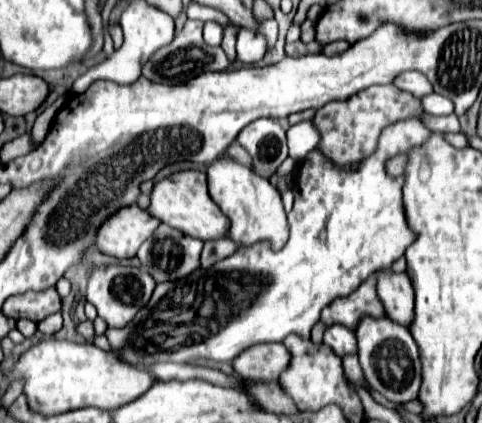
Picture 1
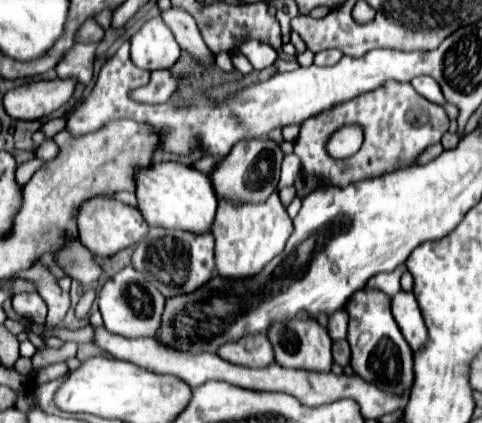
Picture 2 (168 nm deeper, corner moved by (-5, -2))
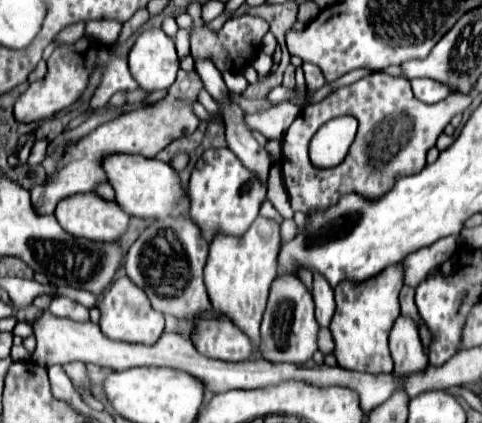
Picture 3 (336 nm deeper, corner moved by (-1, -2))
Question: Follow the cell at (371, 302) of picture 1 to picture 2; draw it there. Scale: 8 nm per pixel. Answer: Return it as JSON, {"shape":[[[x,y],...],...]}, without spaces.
{"shape":[[[402,264],[402,266],[398,266],[396,270],[392,270],[392,272],[384,272],[384,274],[376,274],[376,276],[372,276],[368,282],[366,282],[366,290],[380,290],[380,292],[384,292],[384,294],[388,294],[388,296],[394,296],[394,292],[398,292],[400,290],[400,276],[402,276],[402,272],[406,270],[406,266]]]}

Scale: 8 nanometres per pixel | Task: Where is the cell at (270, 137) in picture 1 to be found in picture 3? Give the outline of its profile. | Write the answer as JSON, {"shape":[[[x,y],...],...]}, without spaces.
{"shape":[[[210,148],[200,156],[190,174],[186,194],[190,202],[190,218],[196,222],[208,244],[216,234],[242,236],[256,220],[260,204],[266,200],[266,188],[228,148]]]}

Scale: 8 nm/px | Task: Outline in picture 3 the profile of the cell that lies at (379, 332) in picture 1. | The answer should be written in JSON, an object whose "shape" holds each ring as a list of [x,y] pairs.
{"shape":[[[394,264],[384,268],[384,272],[362,280],[350,282],[342,280],[336,294],[336,312],[330,322],[330,332],[334,338],[334,356],[338,366],[368,374],[390,374],[394,364],[388,350],[388,334],[394,320],[400,316],[398,294],[404,286],[404,266]]]}

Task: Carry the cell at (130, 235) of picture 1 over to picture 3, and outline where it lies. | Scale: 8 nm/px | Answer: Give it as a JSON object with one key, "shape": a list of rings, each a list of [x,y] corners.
{"shape":[[[78,194],[78,196],[68,196],[66,200],[58,202],[58,208],[54,210],[54,216],[58,224],[70,232],[72,236],[82,236],[90,240],[102,240],[102,242],[112,242],[122,238],[122,234],[128,228],[128,214],[116,204],[102,200],[98,194]]]}

